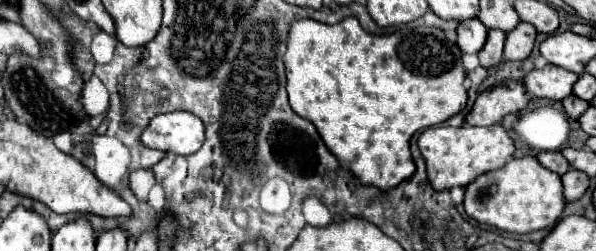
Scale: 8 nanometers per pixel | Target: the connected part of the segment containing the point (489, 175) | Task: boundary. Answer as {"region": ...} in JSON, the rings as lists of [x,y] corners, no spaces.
{"region":[[[534,156],[512,158],[500,170],[486,172],[466,186],[464,210],[470,218],[496,226],[514,234],[528,234],[554,226],[566,206],[564,188],[560,176],[554,176],[548,168],[542,168]]]}

